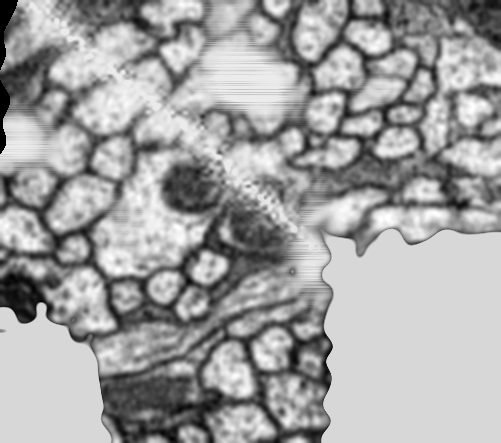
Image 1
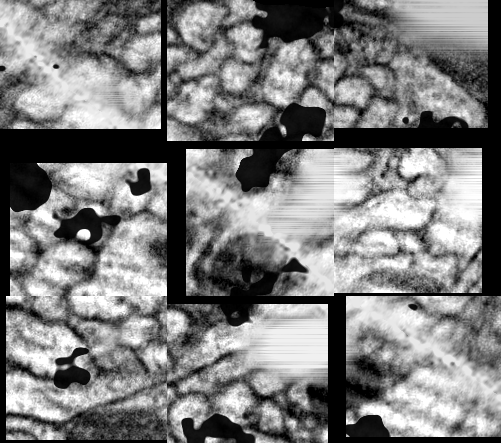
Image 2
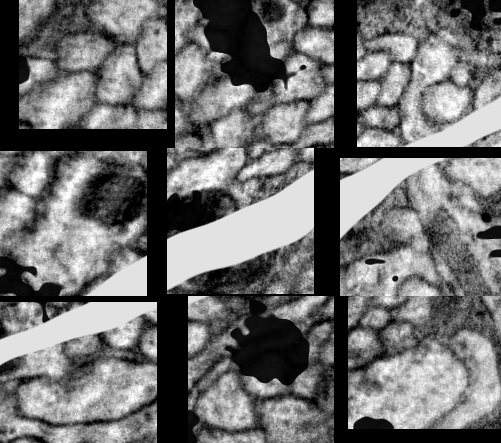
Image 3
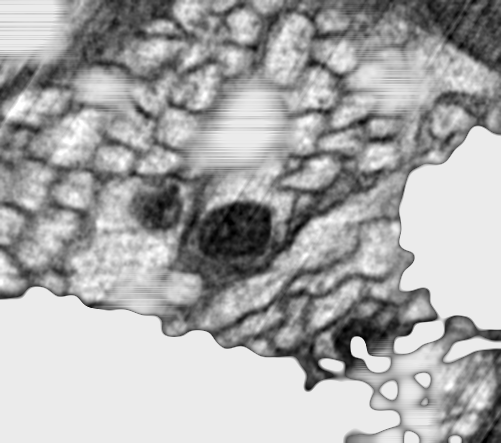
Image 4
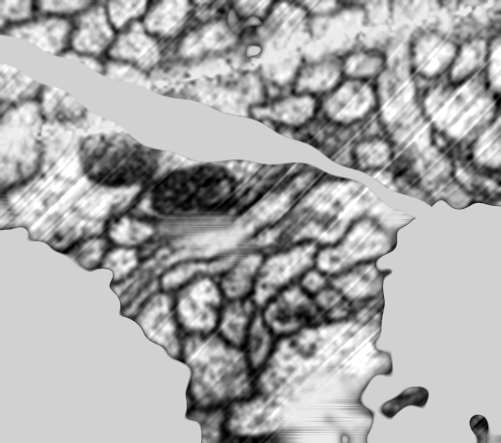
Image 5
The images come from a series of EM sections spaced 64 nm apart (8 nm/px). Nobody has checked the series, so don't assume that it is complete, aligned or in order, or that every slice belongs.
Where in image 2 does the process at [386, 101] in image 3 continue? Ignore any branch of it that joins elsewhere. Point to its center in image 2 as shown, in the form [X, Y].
[378, 120]

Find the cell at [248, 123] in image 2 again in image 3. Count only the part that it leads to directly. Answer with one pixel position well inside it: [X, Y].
[216, 101]

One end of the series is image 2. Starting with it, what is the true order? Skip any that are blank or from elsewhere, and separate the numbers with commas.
2, 4, 1, 5, 3

